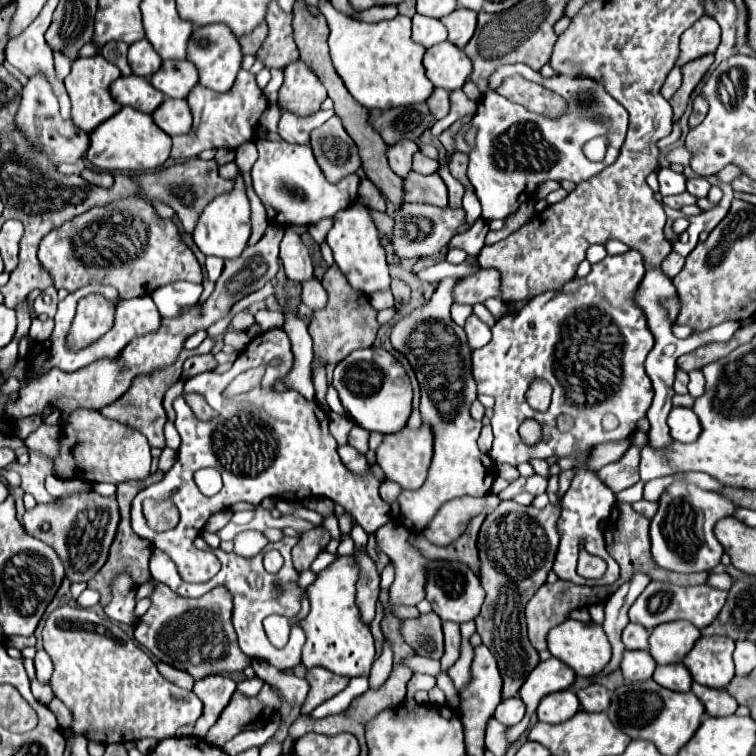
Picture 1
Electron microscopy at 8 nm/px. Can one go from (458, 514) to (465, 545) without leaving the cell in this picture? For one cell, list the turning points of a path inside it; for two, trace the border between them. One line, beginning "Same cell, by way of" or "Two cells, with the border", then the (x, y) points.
Two cells, with the border (422, 532), (431, 543), (438, 546), (447, 546), (453, 544), (466, 531), (467, 523), (473, 517), (480, 515), (484, 509), (487, 512)

